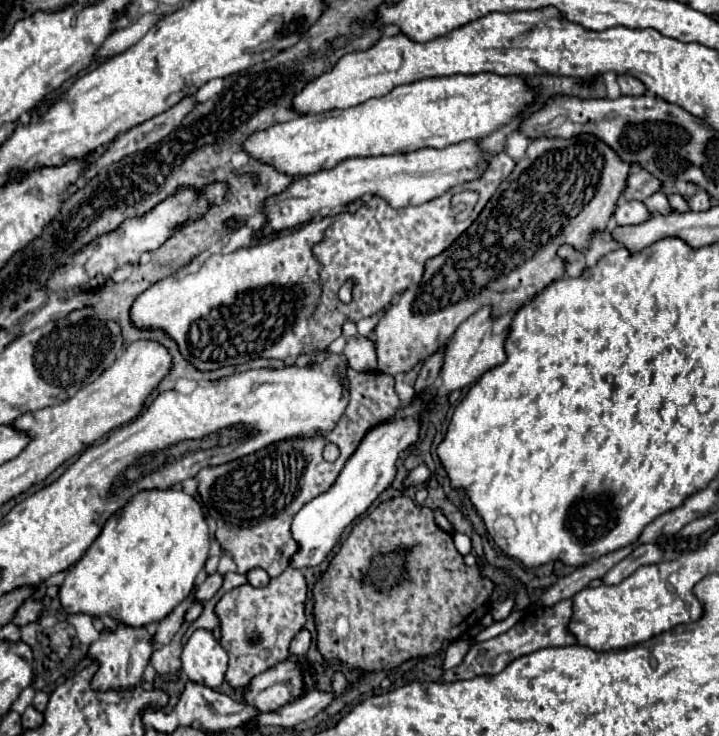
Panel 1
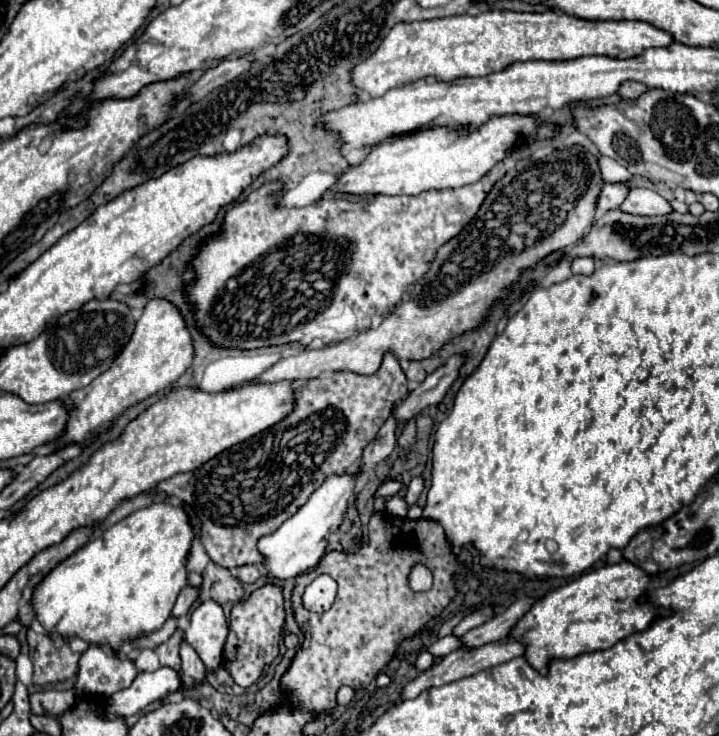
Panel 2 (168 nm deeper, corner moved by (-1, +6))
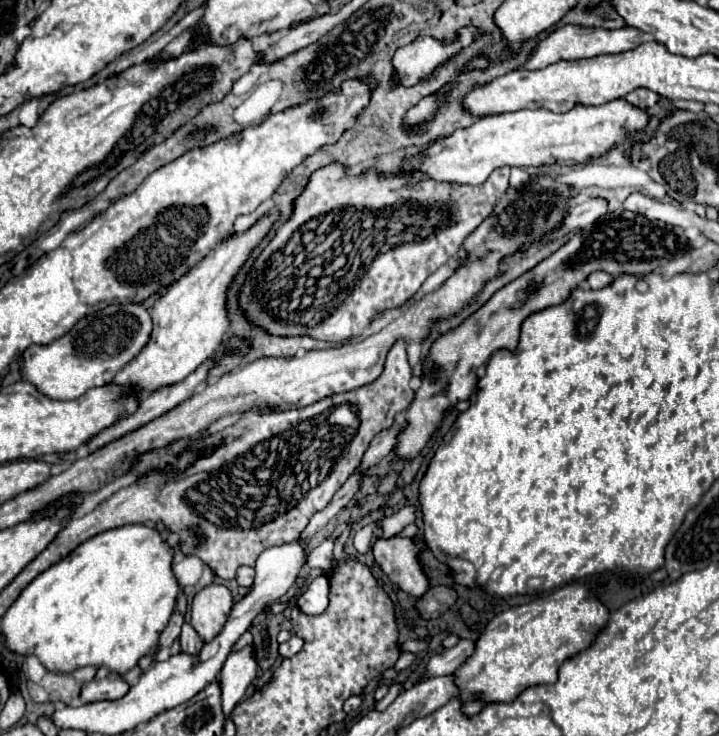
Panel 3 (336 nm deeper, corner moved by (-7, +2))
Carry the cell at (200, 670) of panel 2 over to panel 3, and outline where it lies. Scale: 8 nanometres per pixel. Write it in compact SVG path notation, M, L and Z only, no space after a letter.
M184 623L182 625L182 633L180 633L180 645L182 645L184 653L200 653L204 643L198 637L198 633L188 623Z

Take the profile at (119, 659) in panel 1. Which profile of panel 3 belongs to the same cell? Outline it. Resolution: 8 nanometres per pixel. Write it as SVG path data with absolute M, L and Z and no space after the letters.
M110 675L104 679L92 679L82 687L80 699L82 703L94 703L102 699L120 699L128 693L130 685L120 675Z

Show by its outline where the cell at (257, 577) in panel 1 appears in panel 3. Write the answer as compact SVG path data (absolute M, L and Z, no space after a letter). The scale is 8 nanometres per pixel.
M240 567L238 573L236 573L236 581L240 587L252 587L252 581L254 581L254 569L252 567Z

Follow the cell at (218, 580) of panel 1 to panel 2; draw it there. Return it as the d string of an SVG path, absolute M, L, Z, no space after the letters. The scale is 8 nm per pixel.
M184 587L182 591L180 591L180 595L178 595L178 599L176 599L176 605L174 605L174 609L172 609L172 615L174 617L182 617L182 615L186 615L188 613L188 609L190 609L190 605L196 601L196 597L198 597L198 589L196 587Z

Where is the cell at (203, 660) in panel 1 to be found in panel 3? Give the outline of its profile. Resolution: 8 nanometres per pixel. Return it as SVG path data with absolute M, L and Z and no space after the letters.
M212 583L204 587L192 601L190 625L196 629L204 643L212 641L220 629L224 629L224 621L232 611L232 595L224 585Z

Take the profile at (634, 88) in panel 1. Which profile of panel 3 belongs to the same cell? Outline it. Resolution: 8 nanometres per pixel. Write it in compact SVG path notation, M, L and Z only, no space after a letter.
M634 89L634 91L630 91L624 99L626 99L630 105L634 105L634 107L646 109L646 107L654 107L654 105L658 103L660 95L654 93L654 91L650 91L650 89Z

